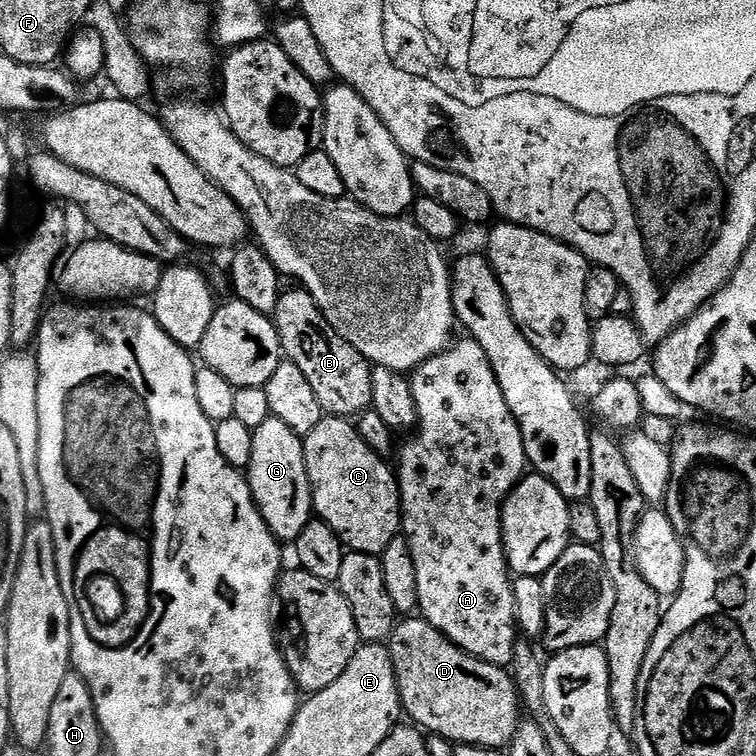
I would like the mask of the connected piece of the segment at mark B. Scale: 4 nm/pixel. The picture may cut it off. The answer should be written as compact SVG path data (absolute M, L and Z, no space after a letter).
M281 291L280 300L276 304L274 323L276 332L280 335L281 353L292 360L294 366L302 370L302 374L306 374L327 415L352 418L371 409L370 378L373 365L357 348L350 346L346 338L339 336L330 327L308 292L296 291Z

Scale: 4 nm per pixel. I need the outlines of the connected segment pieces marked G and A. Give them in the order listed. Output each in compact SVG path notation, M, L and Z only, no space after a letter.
M278 419L262 422L254 429L254 452L246 469L246 479L257 510L262 514L264 525L272 532L277 541L294 542L298 534L314 519L312 507L312 487L306 474L304 461L304 442L294 434L286 422Z
M471 338L457 339L455 343L437 352L426 362L422 362L411 373L410 379L414 390L414 402L418 406L418 423L414 434L405 444L398 448L400 468L398 467L398 483L400 486L400 510L402 513L402 534L408 540L410 554L414 554L414 571L418 573L418 612L423 619L430 622L442 635L470 656L477 656L491 664L508 666L512 663L514 646L518 639L518 621L516 618L516 603L512 589L513 577L508 567L508 556L504 552L504 535L500 521L500 509L504 500L519 480L523 480L529 467L528 455L522 442L522 430L510 414L510 406L506 406L506 398L502 398L502 386L498 386L498 378L494 378L494 370L490 366L490 358L486 358L486 350L478 346L478 342Z

